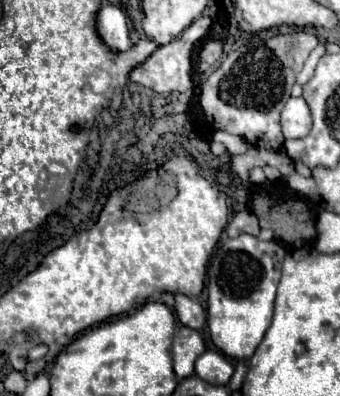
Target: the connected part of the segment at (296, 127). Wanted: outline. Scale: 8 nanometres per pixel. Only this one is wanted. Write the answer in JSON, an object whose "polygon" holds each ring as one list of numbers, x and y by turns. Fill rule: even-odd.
{"polygon":[[290,98,282,110,282,133,285,139,304,138,312,128,310,108,304,98]]}

